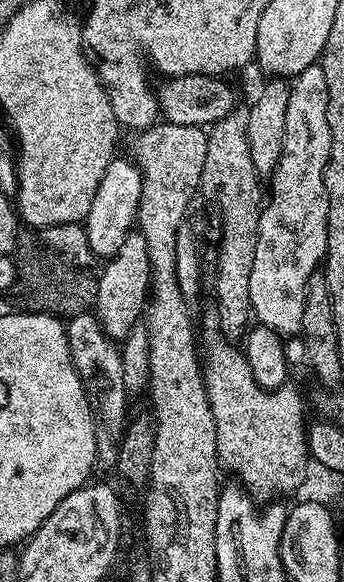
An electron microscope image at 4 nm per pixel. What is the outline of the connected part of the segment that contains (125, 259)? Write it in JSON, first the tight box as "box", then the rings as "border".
{"box":[93,230,151,342],"border":[[[133,230],[121,242],[121,250],[106,261],[103,273],[99,272],[97,279],[97,298],[93,305],[94,315],[98,316],[104,332],[112,341],[122,342],[133,326],[144,319],[149,307],[149,293],[151,291],[151,263],[147,253],[147,243],[142,232]]]}

